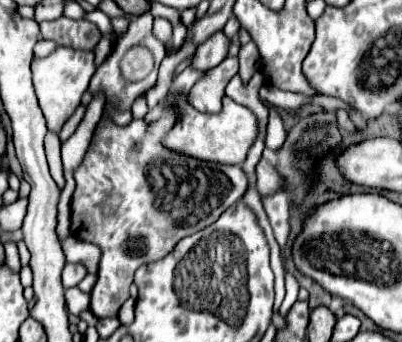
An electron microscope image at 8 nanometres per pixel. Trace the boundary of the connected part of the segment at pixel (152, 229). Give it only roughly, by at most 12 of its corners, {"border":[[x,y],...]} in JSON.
{"border":[[96,127],[72,231],[102,249],[90,309],[118,317],[140,265],[242,199],[242,167]]}

